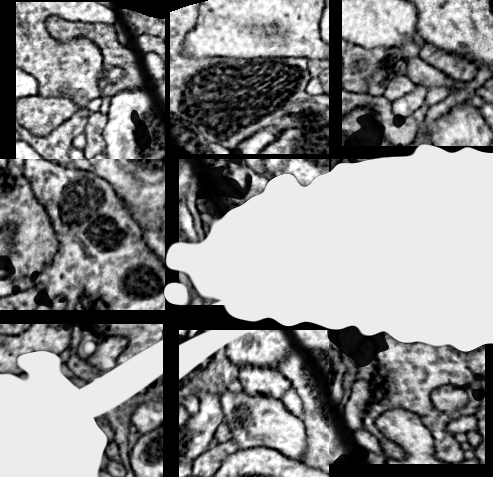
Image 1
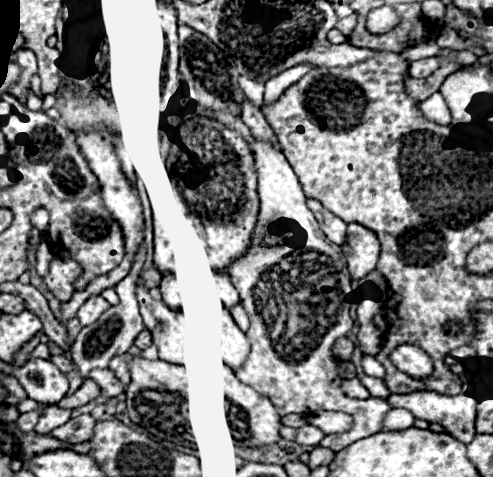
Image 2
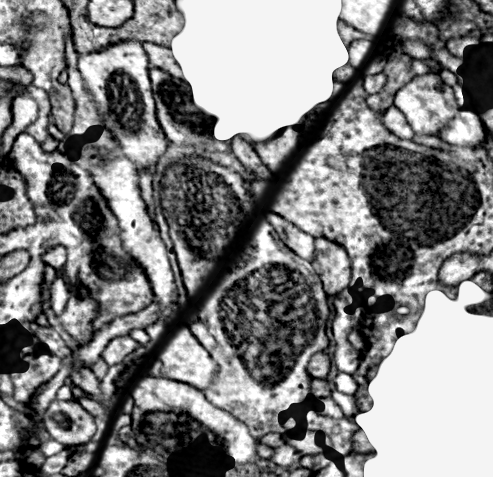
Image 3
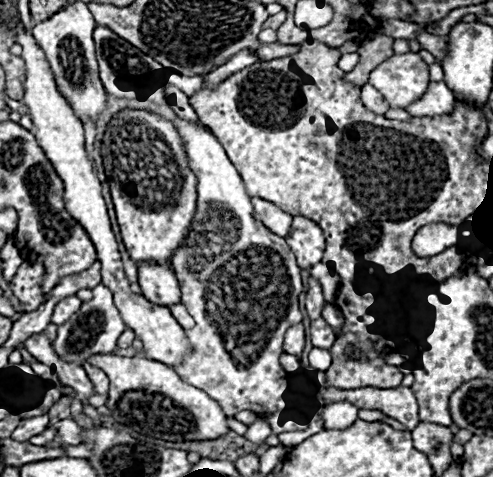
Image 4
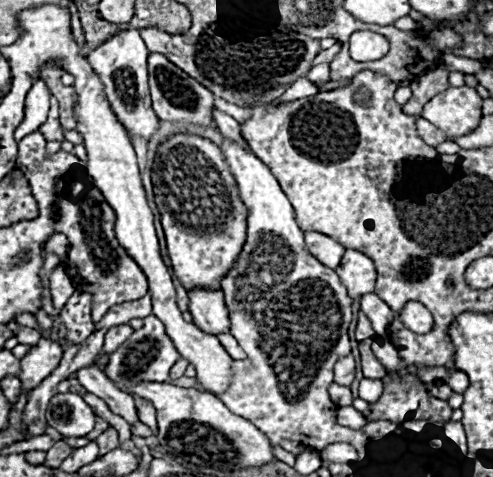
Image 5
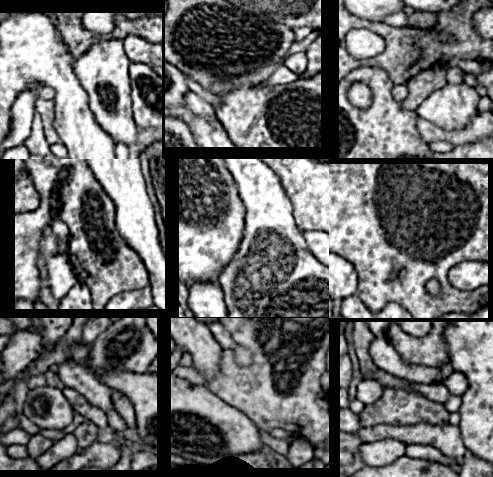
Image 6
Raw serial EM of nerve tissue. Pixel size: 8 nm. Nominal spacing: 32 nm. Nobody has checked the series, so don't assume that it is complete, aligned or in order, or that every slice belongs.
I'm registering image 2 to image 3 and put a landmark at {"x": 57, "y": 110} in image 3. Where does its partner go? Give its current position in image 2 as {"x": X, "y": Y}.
{"x": 43, "y": 74}

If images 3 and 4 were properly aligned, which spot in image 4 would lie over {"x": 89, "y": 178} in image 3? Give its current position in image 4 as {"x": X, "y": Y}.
{"x": 38, "y": 142}

